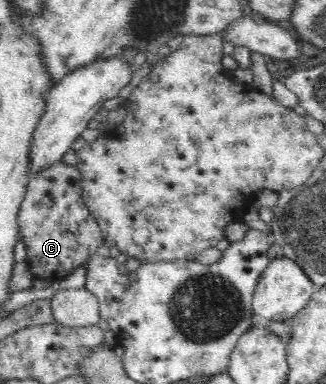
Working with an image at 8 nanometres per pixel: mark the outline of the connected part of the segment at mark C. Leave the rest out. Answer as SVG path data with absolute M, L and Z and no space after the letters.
M63 161L55 163L53 167L35 175L29 180L20 208L18 209L18 235L24 241L29 273L34 279L51 281L65 279L78 267L84 266L86 259L95 254L97 247L105 244L102 241L102 233L94 217L90 215L85 202L81 199L82 179L78 175L76 166L67 165Z

